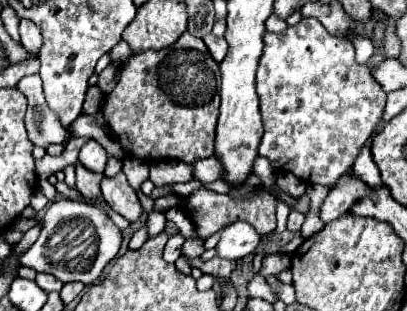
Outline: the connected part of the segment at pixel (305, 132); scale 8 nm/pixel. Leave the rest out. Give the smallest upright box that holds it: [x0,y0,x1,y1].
[256,17,386,187]

